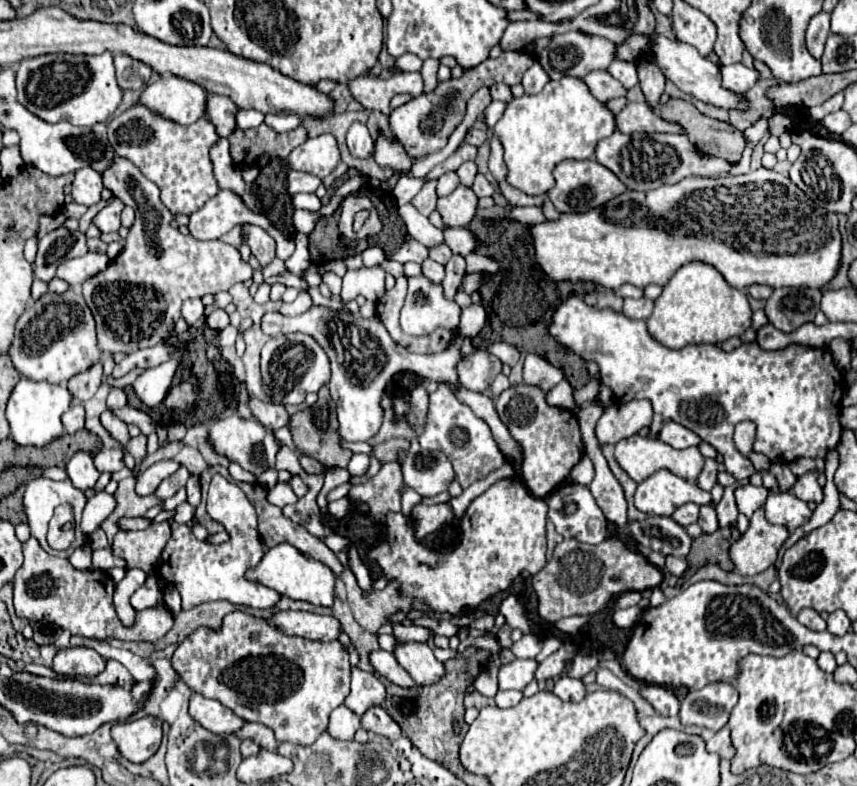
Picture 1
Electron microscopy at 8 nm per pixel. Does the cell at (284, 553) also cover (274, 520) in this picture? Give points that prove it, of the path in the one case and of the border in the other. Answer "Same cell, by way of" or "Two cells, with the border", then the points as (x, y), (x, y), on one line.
Two cells, with the border (265, 548), (275, 547), (283, 542), (291, 543), (302, 553), (313, 557), (316, 561), (320, 561), (320, 563), (329, 567), (332, 573), (337, 576)

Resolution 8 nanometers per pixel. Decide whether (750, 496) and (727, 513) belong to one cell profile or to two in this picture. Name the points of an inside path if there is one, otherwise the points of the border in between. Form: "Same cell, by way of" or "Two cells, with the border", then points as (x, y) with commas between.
Two cells, with the border (739, 513), (738, 506), (736, 505), (734, 491), (739, 486), (748, 485), (748, 483), (750, 483)

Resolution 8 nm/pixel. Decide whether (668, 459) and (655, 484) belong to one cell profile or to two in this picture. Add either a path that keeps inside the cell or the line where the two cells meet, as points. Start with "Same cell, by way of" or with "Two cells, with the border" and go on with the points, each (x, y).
Two cells, with the border (637, 483), (644, 481), (644, 479), (653, 475), (656, 471), (660, 471), (660, 469), (669, 469), (674, 475), (678, 475), (678, 477), (688, 481)

